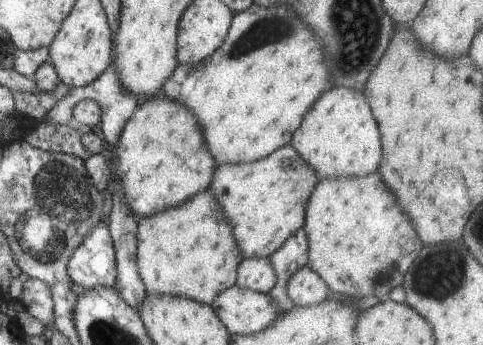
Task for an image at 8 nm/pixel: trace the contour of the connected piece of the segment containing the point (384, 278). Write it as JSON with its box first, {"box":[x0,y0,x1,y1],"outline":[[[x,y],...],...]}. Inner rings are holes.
{"box":[302,171,422,302],"outline":[[[376,171],[370,173],[370,175],[366,175],[364,179],[358,179],[358,177],[352,177],[352,179],[350,179],[350,177],[319,179],[316,185],[314,185],[314,189],[312,189],[312,193],[310,193],[306,205],[304,205],[304,224],[302,225],[302,229],[306,235],[308,247],[306,266],[312,269],[312,272],[316,273],[321,281],[324,281],[330,294],[342,295],[342,297],[352,298],[354,300],[359,300],[367,295],[376,297],[379,302],[388,300],[388,293],[394,289],[396,285],[402,283],[402,277],[404,277],[406,269],[412,265],[412,261],[416,259],[416,255],[418,255],[418,251],[420,251],[420,247],[422,247],[420,239],[416,237],[416,233],[414,233],[414,229],[412,229],[412,225],[410,225],[410,221],[408,221],[408,215],[404,215],[404,213],[400,211],[398,201],[394,199],[392,193],[388,193],[388,187],[380,181],[380,177],[378,177]]]}

